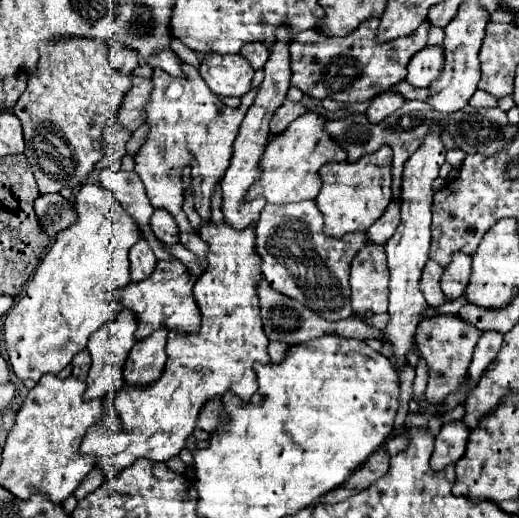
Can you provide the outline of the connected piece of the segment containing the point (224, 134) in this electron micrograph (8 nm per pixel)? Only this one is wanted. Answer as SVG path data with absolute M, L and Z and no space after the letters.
M182 64L186 78L172 78L164 70L154 72L154 92L146 106L146 124L150 126L150 134L146 144L136 154L136 168L134 172L140 176L146 188L146 196L152 204L152 208L166 210L174 216L180 236L178 242L194 252L196 256L204 258L208 252L208 244L200 238L200 232L196 232L182 206L186 196L186 186L182 180L184 168L192 166L190 170L190 190L194 196L194 208L202 216L202 222L210 222L212 218L212 194L214 188L222 182L224 172L232 158L232 144L236 140L240 122L244 118L247 109L253 104L257 94L257 88L252 89L241 98L240 108L232 110L220 102L216 94L208 90L208 84L200 78L198 70L194 66Z

